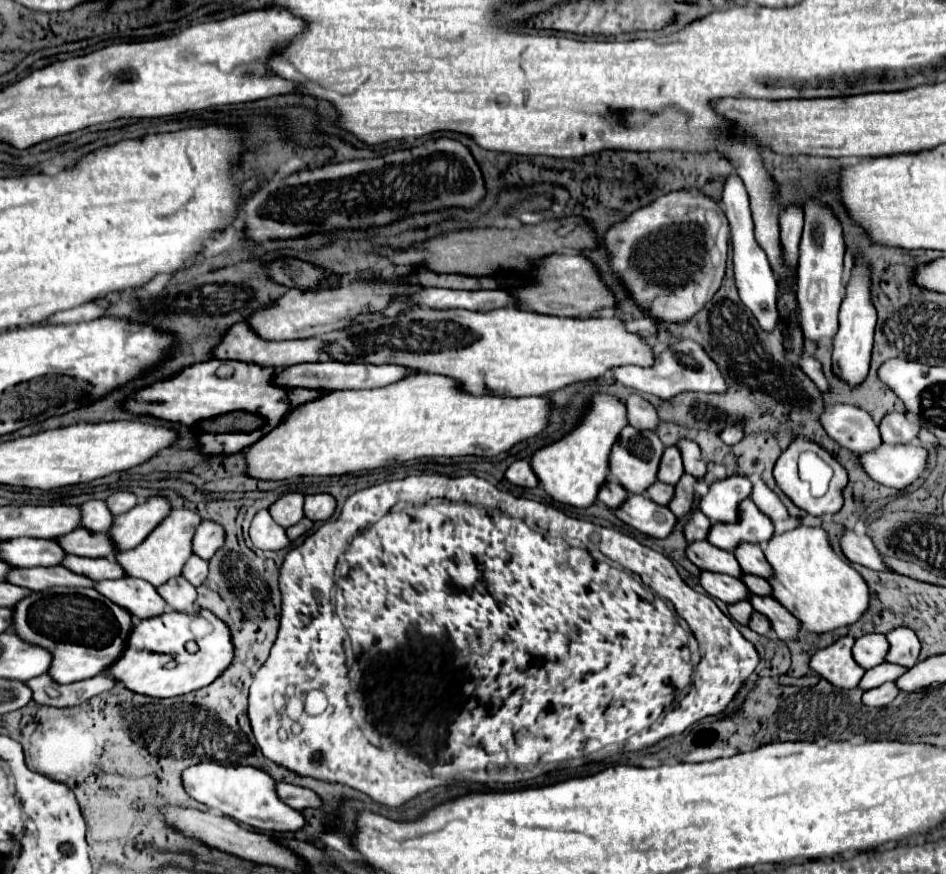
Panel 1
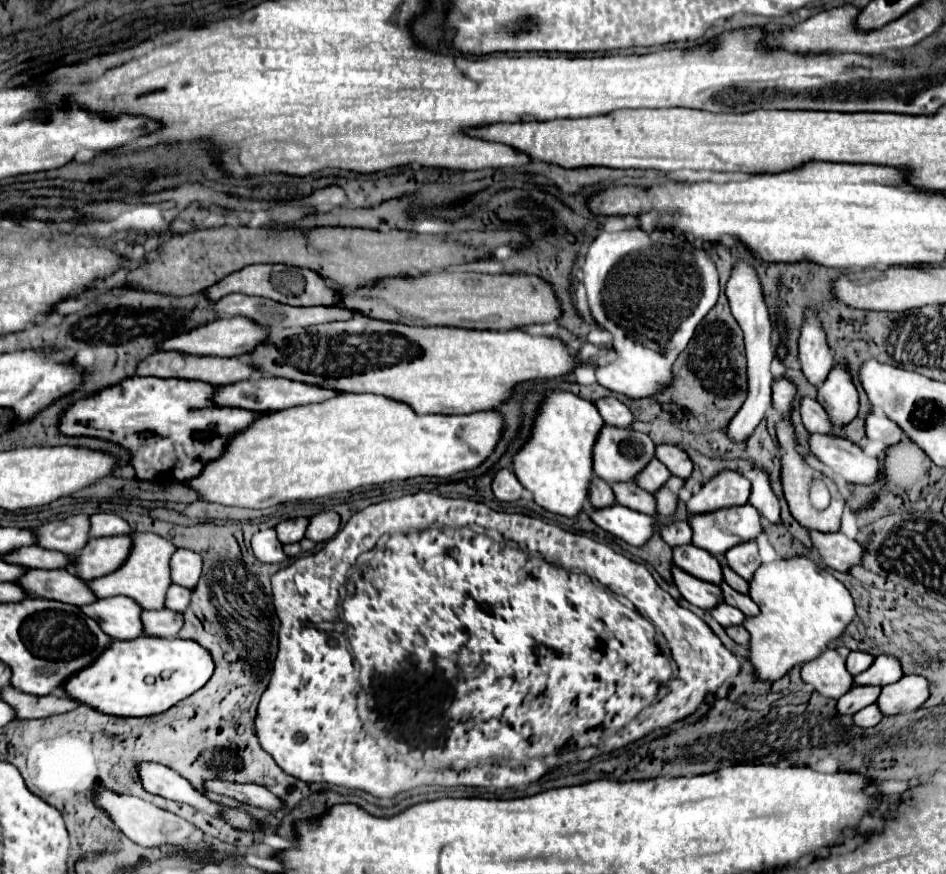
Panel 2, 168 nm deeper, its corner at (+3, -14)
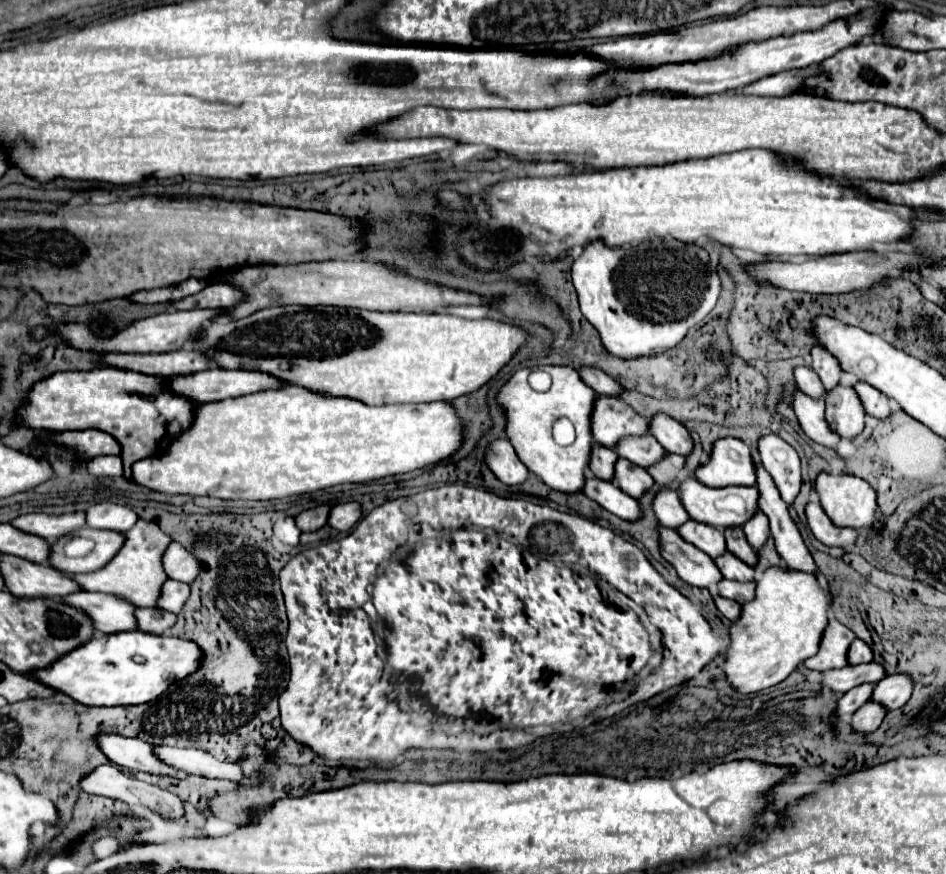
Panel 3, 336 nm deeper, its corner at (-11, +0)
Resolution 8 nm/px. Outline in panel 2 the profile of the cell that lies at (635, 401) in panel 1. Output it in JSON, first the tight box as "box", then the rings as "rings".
{"box":[597,396,635,428],"rings":[[[613,396],[597,400],[597,406],[599,406],[599,412],[607,420],[609,426],[631,428],[631,424],[635,422],[635,416],[631,414],[631,410],[623,402],[619,402],[617,398],[613,398]]]}

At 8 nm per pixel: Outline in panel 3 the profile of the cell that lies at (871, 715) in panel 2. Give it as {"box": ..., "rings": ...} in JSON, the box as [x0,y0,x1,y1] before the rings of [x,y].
{"box":[851,702,885,736],"rings":[[[865,702],[865,704],[853,714],[853,718],[851,718],[851,728],[853,728],[853,732],[857,730],[857,734],[863,734],[863,736],[865,736],[865,734],[875,732],[875,730],[881,726],[883,718],[885,718],[885,710],[883,710],[883,708],[875,706],[875,702]]]}

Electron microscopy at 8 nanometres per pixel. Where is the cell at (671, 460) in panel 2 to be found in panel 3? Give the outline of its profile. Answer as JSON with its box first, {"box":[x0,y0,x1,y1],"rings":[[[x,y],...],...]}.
{"box":[649,414,693,456],"rings":[[[655,414],[655,418],[649,420],[649,434],[667,452],[687,456],[693,450],[693,440],[691,440],[685,424],[667,414]]]}

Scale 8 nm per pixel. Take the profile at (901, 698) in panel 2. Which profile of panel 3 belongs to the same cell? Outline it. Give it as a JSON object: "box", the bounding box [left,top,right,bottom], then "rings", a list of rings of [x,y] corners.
{"box":[869,674,911,712],"rings":[[[893,674],[885,676],[875,684],[869,700],[881,704],[889,712],[901,708],[907,702],[907,698],[911,698],[911,680],[907,676]]]}

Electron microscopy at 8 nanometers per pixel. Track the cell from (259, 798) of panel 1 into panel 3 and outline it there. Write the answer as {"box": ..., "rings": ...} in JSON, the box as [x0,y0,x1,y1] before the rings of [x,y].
{"box":[97,734,187,778],"rings":[[[97,734],[97,746],[117,766],[123,766],[129,770],[167,774],[173,778],[187,776],[181,770],[171,770],[169,766],[165,768],[161,762],[155,762],[155,756],[151,754],[153,744],[147,744],[139,738],[125,738],[119,734]]]}

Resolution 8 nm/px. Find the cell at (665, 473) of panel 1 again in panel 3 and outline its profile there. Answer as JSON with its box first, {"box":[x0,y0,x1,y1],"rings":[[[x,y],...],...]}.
{"box":[615,434,665,468],"rings":[[[645,434],[639,438],[637,436],[625,436],[617,442],[615,452],[621,458],[627,458],[629,462],[633,462],[641,468],[655,464],[665,454],[663,446],[659,446],[659,442],[651,434]]]}

